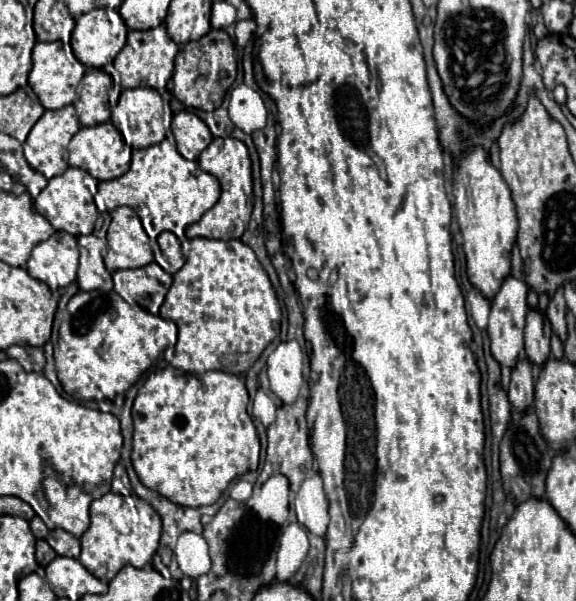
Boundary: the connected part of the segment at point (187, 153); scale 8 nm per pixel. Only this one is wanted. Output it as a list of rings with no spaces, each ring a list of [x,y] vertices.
[[[186,109],[172,117],[172,133],[176,137],[180,155],[188,161],[196,161],[198,155],[212,141],[212,133],[208,125],[196,113],[186,111]]]

